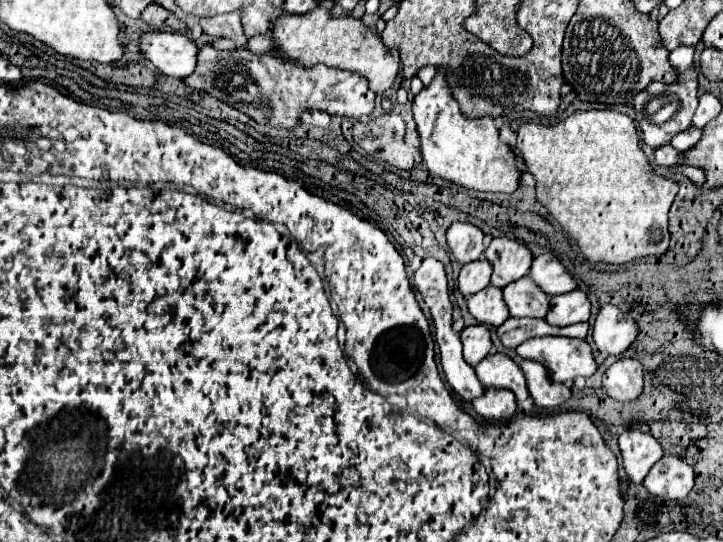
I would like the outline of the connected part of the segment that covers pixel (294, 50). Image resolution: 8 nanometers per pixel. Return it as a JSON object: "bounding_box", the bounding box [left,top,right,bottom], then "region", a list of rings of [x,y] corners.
{"bounding_box":[271,5,399,95],"region":[[[319,5],[303,15],[291,15],[291,13],[285,13],[285,17],[279,15],[273,21],[271,31],[273,31],[273,45],[277,47],[277,55],[283,55],[283,59],[301,63],[301,67],[315,67],[323,63],[335,69],[357,71],[369,81],[369,87],[377,95],[385,93],[397,77],[399,53],[395,57],[395,53],[389,51],[383,45],[383,41],[369,27],[363,25],[363,21],[353,19],[351,15],[337,19],[329,17],[327,5]]]}

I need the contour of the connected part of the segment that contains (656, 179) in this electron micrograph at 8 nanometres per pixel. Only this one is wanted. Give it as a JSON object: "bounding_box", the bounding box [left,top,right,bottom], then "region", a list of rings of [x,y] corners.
{"bounding_box":[517,109,677,263],"region":[[[613,109],[575,111],[555,127],[523,123],[517,129],[517,153],[523,157],[527,171],[537,179],[537,199],[571,233],[581,255],[587,261],[629,263],[647,255],[663,255],[669,249],[667,213],[677,195],[677,183],[657,175],[641,151],[633,119]]]}

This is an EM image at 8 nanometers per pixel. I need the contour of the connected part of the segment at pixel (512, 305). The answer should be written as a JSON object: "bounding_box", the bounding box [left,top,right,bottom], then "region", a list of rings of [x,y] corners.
{"bounding_box":[503,277,549,317],"region":[[[521,277],[503,289],[505,305],[513,317],[545,317],[549,309],[547,295],[529,279]]]}

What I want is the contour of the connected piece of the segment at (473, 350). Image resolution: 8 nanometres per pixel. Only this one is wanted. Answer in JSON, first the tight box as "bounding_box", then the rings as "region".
{"bounding_box":[461,325,491,367],"region":[[[485,325],[465,327],[461,331],[461,343],[463,343],[463,357],[465,357],[465,361],[471,367],[475,367],[481,359],[485,359],[489,355],[489,349],[491,349],[489,329]]]}

